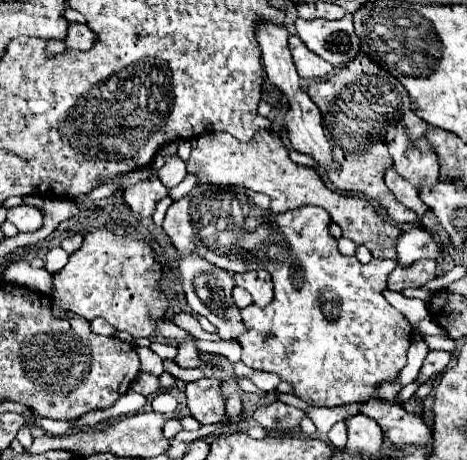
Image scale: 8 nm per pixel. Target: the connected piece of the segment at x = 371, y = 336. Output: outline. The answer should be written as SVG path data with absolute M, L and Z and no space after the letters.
M196 185L190 195L182 197L180 201L174 201L168 211L166 211L166 219L164 219L164 231L168 233L170 241L174 243L174 247L178 251L196 251L196 253L202 253L202 257L206 257L210 263L218 265L220 269L226 269L226 271L258 271L258 269L266 269L272 279L274 279L274 301L264 307L264 309L258 309L254 305L246 307L240 311L242 315L242 321L244 321L244 327L246 331L238 337L238 343L242 347L242 361L252 367L252 369L258 369L258 371L272 371L272 373L278 373L282 381L290 383L292 385L292 393L296 397L300 397L306 405L326 405L326 407L336 407L336 405L346 405L346 403L356 403L356 401L368 401L372 395L376 397L382 397L382 399L396 399L398 391L402 389L400 385L394 385L390 383L398 371L406 365L406 351L410 347L410 333L412 333L412 327L408 325L408 321L404 319L402 313L398 313L388 301L386 297L382 295L382 291L386 289L386 279L388 275L392 273L392 269L396 267L396 263L392 259L372 259L368 265L362 265L358 259L354 257L344 257L340 251L338 251L338 245L336 245L336 239L330 235L330 215L326 209L322 207L300 207L300 209L292 209L292 211L284 211L284 213L274 213L270 211L270 197L266 195L260 195L260 193L254 193L254 191L248 191L248 195L240 195L240 193L230 193L230 191L224 191L224 187L220 185Z

